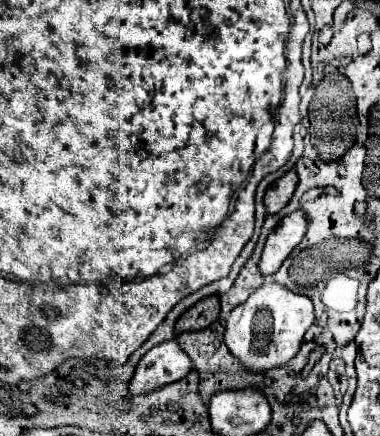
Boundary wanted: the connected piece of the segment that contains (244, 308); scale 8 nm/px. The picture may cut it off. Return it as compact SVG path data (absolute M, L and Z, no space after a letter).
M267 280L243 304L231 310L225 324L225 344L233 356L249 366L251 372L265 372L285 364L297 354L303 334L313 322L313 302L309 296L291 292L283 284Z

